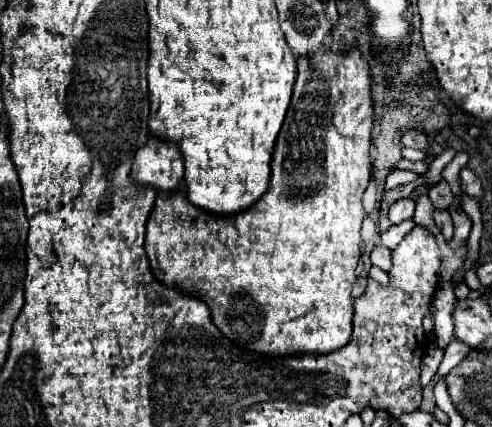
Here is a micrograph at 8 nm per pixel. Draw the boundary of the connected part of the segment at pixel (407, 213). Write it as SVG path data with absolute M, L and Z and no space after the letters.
M399 198L389 208L389 222L391 224L401 224L403 220L407 220L411 216L413 216L413 200L411 198Z

